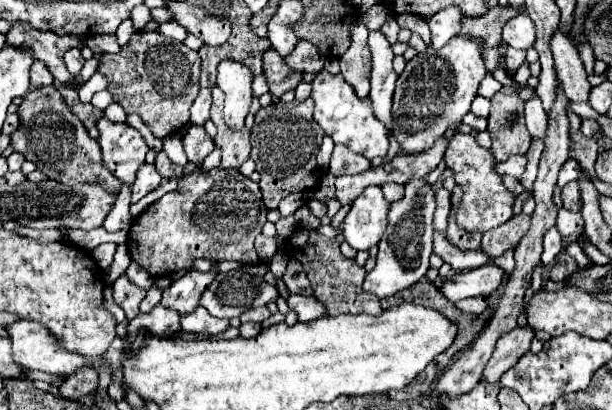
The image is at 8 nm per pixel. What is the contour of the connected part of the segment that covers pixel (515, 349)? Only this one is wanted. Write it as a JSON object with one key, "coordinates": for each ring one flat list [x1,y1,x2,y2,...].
{"coordinates":[[530,325,520,329,516,327,514,331,504,333,498,339,496,349,484,369,484,379,488,379,488,383,496,383,496,379,500,379,500,375,504,375,504,371,508,371,520,359,520,355,530,351,532,339,534,339,534,329]]}

